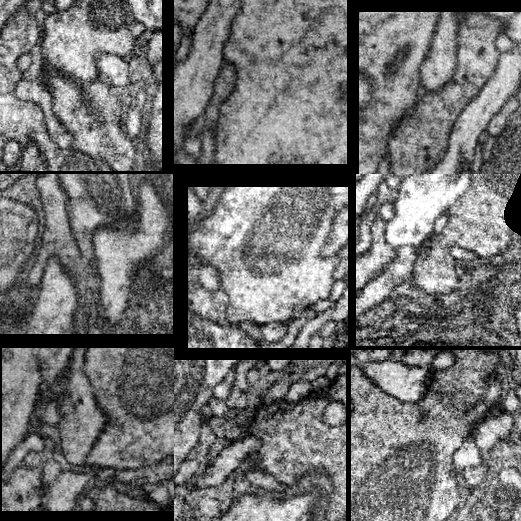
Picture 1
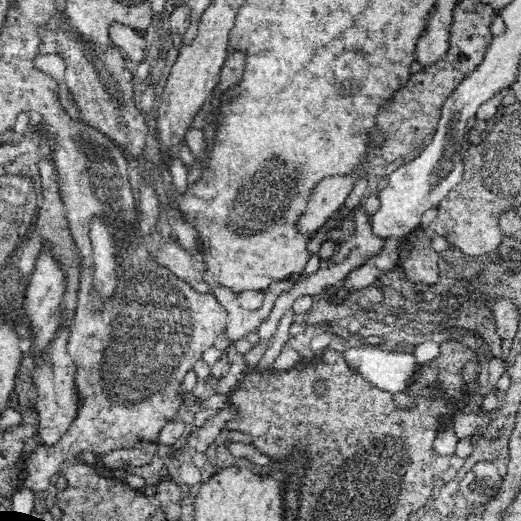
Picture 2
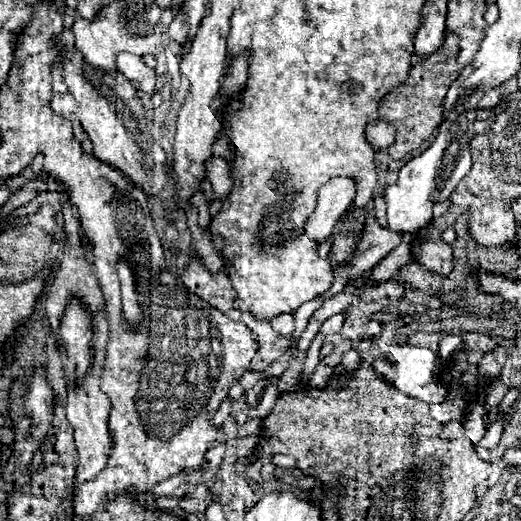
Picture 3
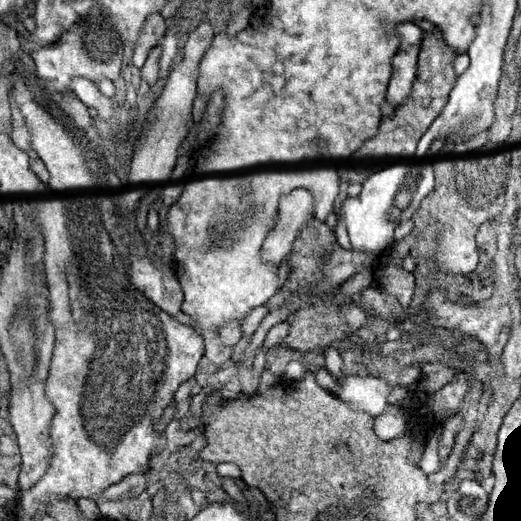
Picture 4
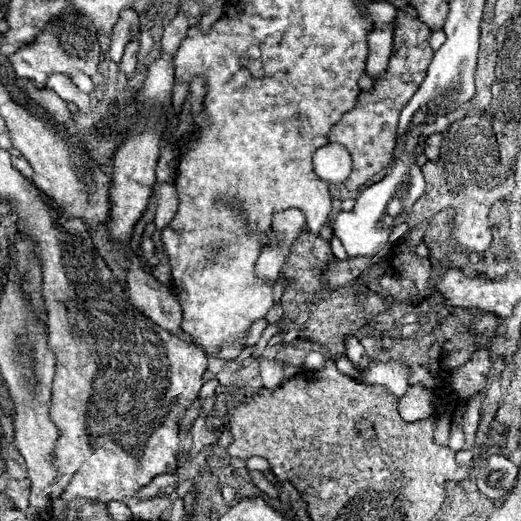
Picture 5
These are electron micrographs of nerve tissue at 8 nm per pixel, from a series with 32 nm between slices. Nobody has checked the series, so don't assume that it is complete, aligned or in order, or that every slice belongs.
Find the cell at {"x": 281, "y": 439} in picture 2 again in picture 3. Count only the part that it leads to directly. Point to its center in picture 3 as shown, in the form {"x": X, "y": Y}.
{"x": 407, "y": 482}

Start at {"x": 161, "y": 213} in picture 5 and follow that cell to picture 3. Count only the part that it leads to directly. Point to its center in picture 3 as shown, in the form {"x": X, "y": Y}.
{"x": 219, "y": 173}

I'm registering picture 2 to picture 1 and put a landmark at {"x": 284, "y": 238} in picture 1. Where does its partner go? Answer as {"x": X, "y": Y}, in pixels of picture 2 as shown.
{"x": 265, "y": 207}

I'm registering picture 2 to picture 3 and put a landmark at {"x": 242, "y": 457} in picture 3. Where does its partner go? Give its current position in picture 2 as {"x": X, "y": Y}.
{"x": 201, "y": 432}

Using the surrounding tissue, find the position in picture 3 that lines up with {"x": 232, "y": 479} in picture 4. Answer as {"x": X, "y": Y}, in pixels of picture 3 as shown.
{"x": 289, "y": 469}

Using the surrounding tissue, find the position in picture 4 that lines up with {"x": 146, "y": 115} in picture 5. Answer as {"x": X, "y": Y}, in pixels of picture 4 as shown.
{"x": 165, "y": 122}

